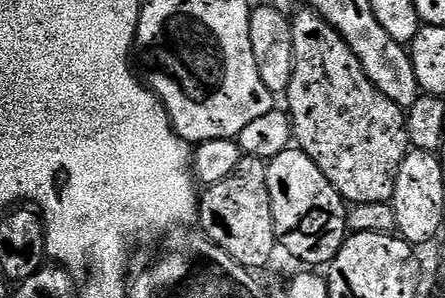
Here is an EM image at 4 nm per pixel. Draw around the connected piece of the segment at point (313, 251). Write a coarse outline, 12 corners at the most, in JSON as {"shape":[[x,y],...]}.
{"shape":[[298,148],[267,162],[278,245],[326,267],[348,203]]}

